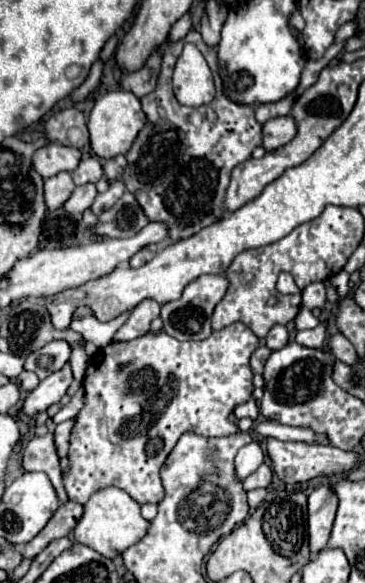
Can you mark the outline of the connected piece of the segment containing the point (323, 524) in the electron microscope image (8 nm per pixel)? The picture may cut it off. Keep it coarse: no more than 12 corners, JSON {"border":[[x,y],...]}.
{"border":[[330,485],[308,495],[310,551],[330,539],[338,499]]}

